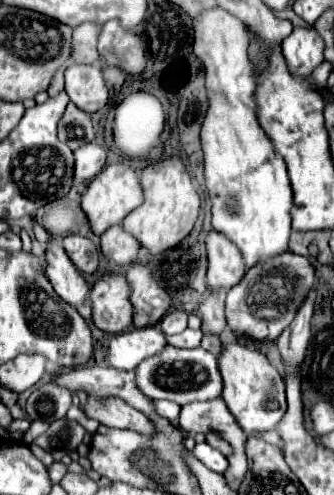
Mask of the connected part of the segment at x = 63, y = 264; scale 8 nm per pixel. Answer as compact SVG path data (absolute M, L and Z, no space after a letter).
M55 238L49 240L45 250L45 274L55 292L65 302L69 302L71 306L79 306L81 302L85 302L89 286Z

